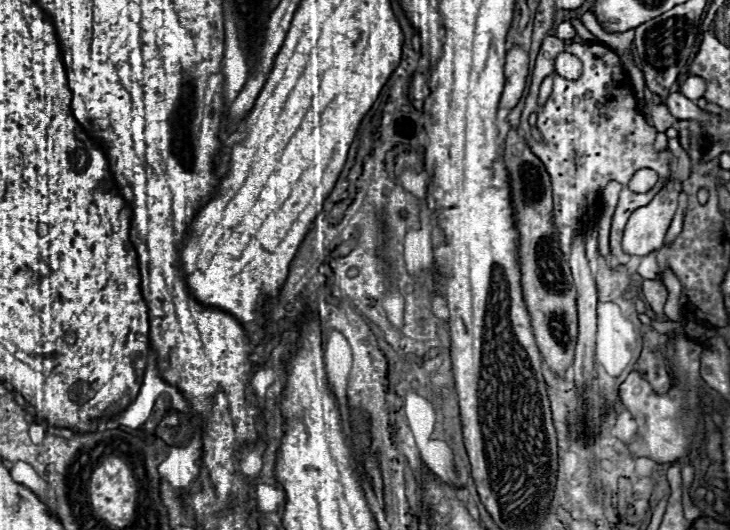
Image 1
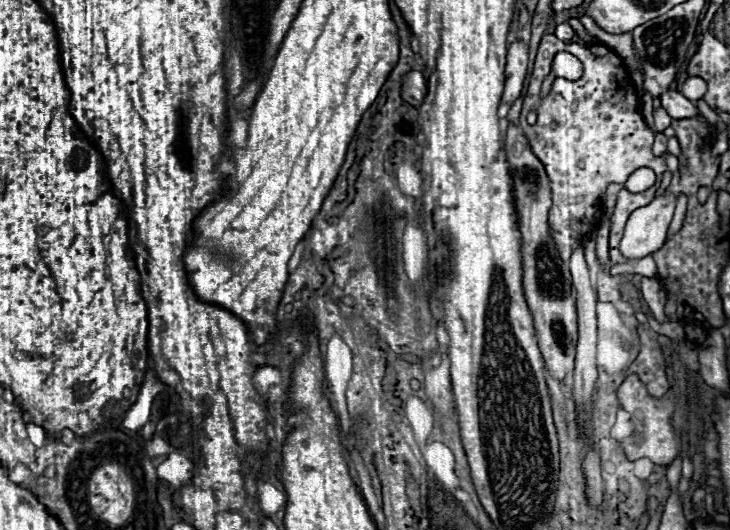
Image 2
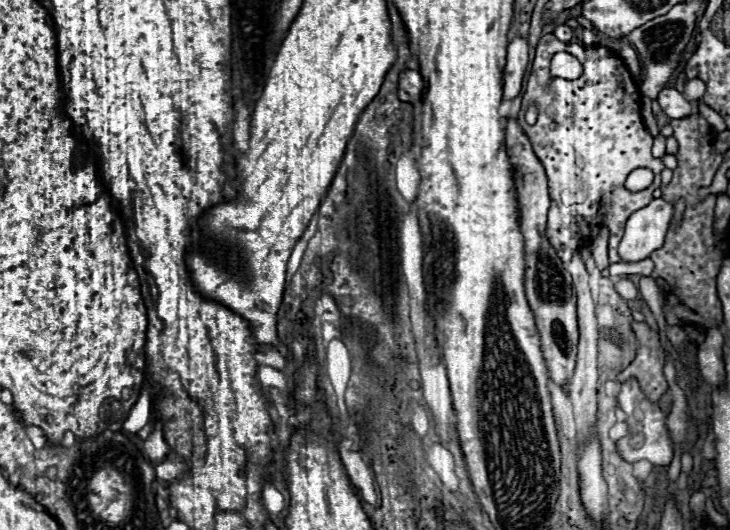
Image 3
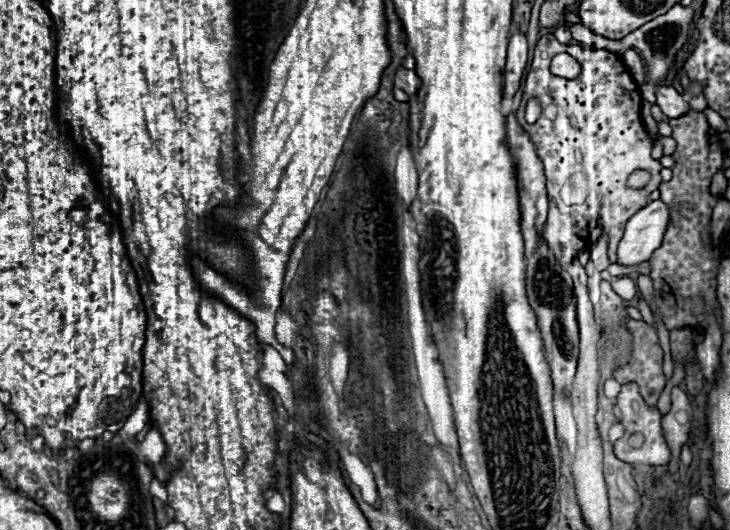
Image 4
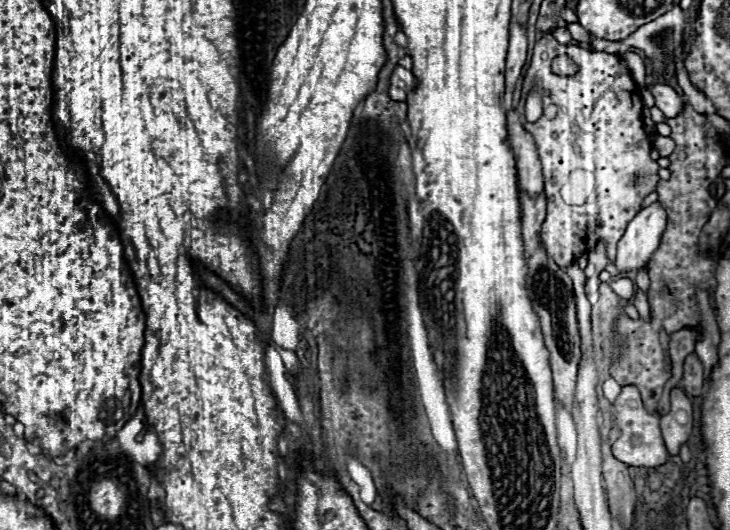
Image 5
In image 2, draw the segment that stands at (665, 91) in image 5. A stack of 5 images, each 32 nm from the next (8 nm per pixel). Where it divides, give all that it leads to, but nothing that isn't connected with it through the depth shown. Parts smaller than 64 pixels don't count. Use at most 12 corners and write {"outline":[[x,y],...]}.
{"outline":[[680,92],[662,94],[662,106],[672,118],[698,118],[696,104]]}

